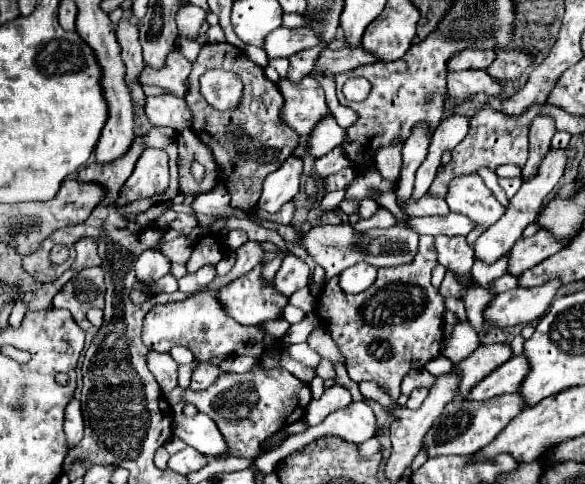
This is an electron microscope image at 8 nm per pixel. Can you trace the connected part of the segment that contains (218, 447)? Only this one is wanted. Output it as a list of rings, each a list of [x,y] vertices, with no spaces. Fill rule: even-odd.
[[[198,412],[192,418],[184,414],[176,416],[174,434],[208,458],[224,458],[230,454],[230,448],[224,436],[220,434],[218,426],[214,426],[214,420],[206,418],[206,414],[202,412]]]

